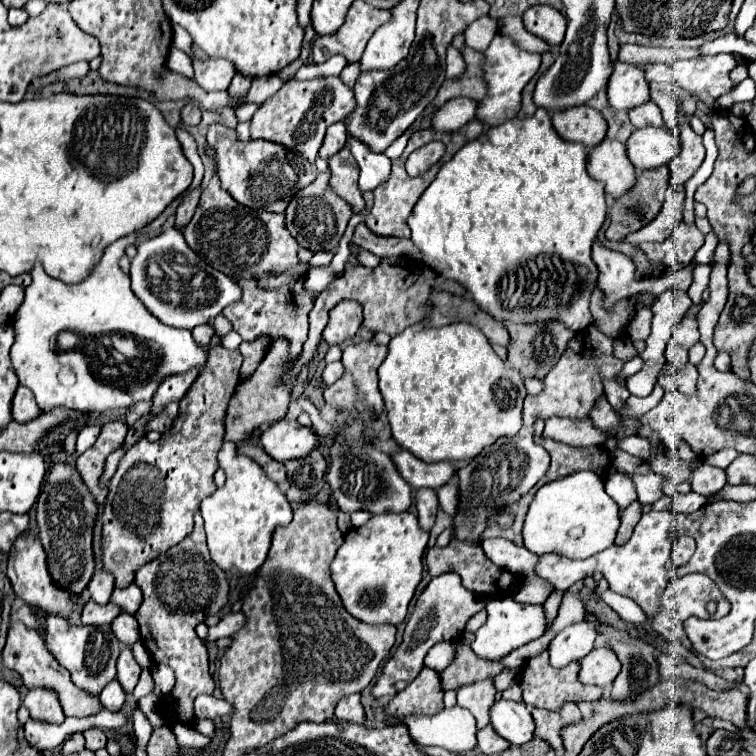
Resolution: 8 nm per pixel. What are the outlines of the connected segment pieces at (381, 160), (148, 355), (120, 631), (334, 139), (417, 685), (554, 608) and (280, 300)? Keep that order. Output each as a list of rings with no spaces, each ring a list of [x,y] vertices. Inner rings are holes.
[[[352,138],[348,140],[352,156],[356,158],[358,166],[360,166],[360,180],[358,186],[362,192],[366,190],[374,190],[376,186],[380,186],[388,174],[390,174],[390,158],[386,154],[380,152],[372,152],[366,144],[360,144],[360,140]]]
[[[176,128],[176,138],[180,140],[190,164],[194,164],[194,182],[156,220],[110,244],[104,250],[102,262],[84,282],[64,284],[48,276],[40,264],[30,272],[32,284],[26,288],[24,302],[12,318],[16,338],[10,348],[10,360],[20,384],[34,392],[36,402],[44,412],[50,412],[56,406],[66,406],[82,412],[99,412],[108,420],[109,410],[110,420],[124,420],[130,406],[142,400],[150,402],[156,388],[168,376],[188,372],[188,368],[204,368],[208,352],[222,344],[222,336],[218,334],[214,334],[208,344],[198,344],[190,330],[178,330],[156,320],[156,316],[152,316],[152,312],[148,312],[148,308],[136,298],[130,288],[130,276],[124,274],[118,264],[124,250],[132,246],[140,234],[160,230],[166,218],[176,212],[182,198],[202,182],[204,164],[194,136],[184,128]],[[64,330],[86,340],[86,354],[78,346],[72,350],[60,350],[56,346],[56,338]]]
[[[122,612],[114,622],[112,622],[112,632],[116,634],[116,638],[126,644],[132,646],[140,640],[140,628],[136,624],[136,618],[128,612]]]
[[[336,122],[328,128],[326,132],[326,138],[324,138],[324,144],[320,148],[320,158],[330,158],[334,156],[336,152],[340,152],[340,148],[346,146],[346,140],[348,140],[348,130],[344,126],[344,122]]]
[[[422,668],[418,678],[384,706],[384,712],[390,718],[404,718],[408,714],[436,714],[444,708],[442,696],[444,690],[440,688],[440,674],[432,668]]]
[[[554,590],[554,592],[548,596],[548,600],[544,602],[544,610],[546,610],[546,620],[548,620],[548,622],[556,616],[556,612],[558,612],[558,608],[560,608],[560,602],[562,602],[562,596],[564,596],[562,590]]]
[[[292,278],[278,290],[260,290],[256,280],[238,280],[238,284],[242,288],[242,300],[224,310],[224,316],[232,322],[234,330],[242,336],[242,340],[254,340],[260,334],[268,334],[272,340],[286,336],[290,340],[290,356],[296,358],[306,340],[308,312],[314,304],[314,296],[304,292],[304,278]]]

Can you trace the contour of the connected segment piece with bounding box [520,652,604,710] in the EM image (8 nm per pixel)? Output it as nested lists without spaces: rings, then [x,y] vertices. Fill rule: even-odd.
[[[542,652],[542,654],[530,658],[526,662],[526,668],[520,674],[520,686],[524,690],[524,702],[532,704],[536,708],[544,708],[544,710],[560,710],[564,706],[564,702],[578,704],[578,702],[584,702],[584,700],[590,700],[590,702],[600,700],[604,690],[596,688],[596,686],[580,684],[578,668],[580,668],[578,662],[572,662],[564,668],[554,668],[548,660],[548,652]]]

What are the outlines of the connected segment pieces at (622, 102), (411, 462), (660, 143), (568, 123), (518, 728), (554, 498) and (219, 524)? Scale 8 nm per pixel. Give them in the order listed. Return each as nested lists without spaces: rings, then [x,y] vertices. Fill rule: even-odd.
[[[614,62],[614,72],[606,86],[608,102],[614,110],[632,110],[650,100],[650,88],[640,66]]]
[[[402,450],[398,454],[392,456],[392,462],[396,464],[396,470],[400,472],[400,476],[414,488],[440,488],[442,484],[446,484],[452,474],[454,468],[448,462],[420,462],[416,456],[412,456],[408,450]]]
[[[648,126],[632,132],[626,150],[634,168],[644,172],[670,164],[670,160],[680,154],[680,142],[668,128]]]
[[[576,106],[552,114],[552,126],[566,142],[582,142],[588,148],[598,146],[608,132],[602,114],[590,106]]]
[[[496,700],[490,708],[492,716],[492,726],[494,730],[506,738],[510,744],[520,746],[528,740],[532,740],[532,714],[526,710],[524,702],[514,702],[514,700]]]
[[[574,472],[544,484],[528,510],[524,522],[524,546],[534,554],[558,552],[568,558],[588,558],[614,544],[620,526],[618,504],[606,494],[604,480],[590,472]]]
[[[222,444],[218,464],[226,472],[226,484],[200,504],[208,550],[222,570],[232,574],[254,574],[266,560],[272,532],[292,522],[292,506],[278,490],[276,482],[272,482],[256,462],[236,454],[236,444]]]

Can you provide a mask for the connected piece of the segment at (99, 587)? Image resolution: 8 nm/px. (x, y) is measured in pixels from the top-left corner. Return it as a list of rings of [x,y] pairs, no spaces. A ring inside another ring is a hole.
[[[106,570],[96,572],[88,584],[88,594],[98,604],[108,604],[112,590],[114,590],[114,576]]]

